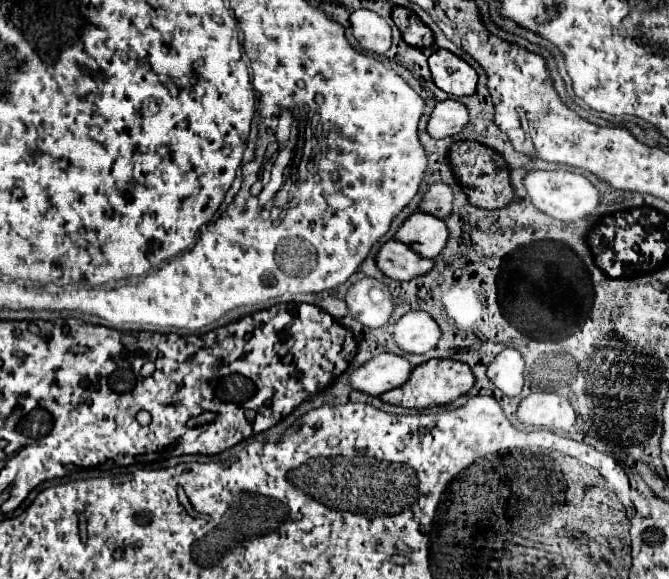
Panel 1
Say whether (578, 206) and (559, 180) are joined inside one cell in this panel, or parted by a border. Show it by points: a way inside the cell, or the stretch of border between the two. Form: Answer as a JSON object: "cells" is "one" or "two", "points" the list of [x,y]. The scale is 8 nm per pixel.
{"cells":"one","points":[[580,206],[575,182]]}

